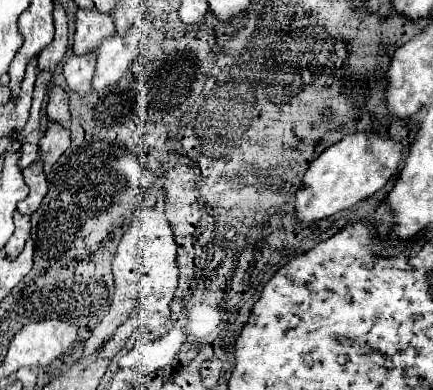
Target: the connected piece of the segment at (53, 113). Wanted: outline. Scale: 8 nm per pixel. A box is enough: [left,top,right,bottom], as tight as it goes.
[47,85,69,123]

